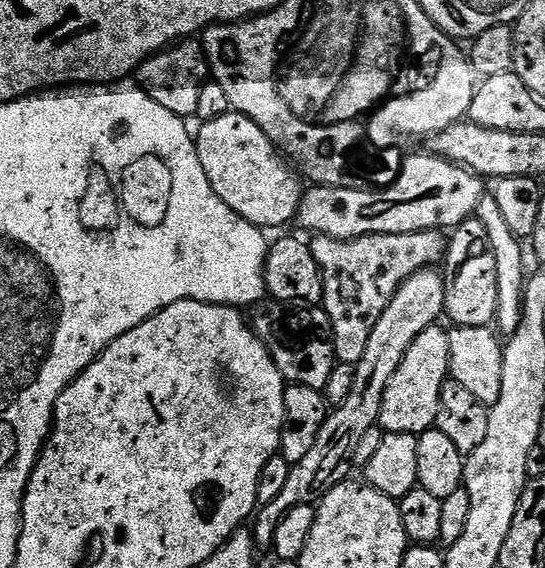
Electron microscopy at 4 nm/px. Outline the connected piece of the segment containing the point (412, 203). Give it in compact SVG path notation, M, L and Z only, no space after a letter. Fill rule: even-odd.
M432 153L424 154L413 155L410 159L408 156L400 164L397 180L390 187L381 187L378 191L310 186L302 194L296 226L313 231L314 236L326 235L343 240L364 235L398 235L457 227L476 212L481 196L487 191L486 180L459 163L449 163Z

